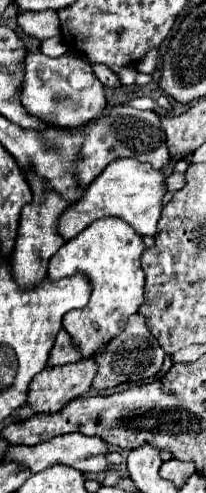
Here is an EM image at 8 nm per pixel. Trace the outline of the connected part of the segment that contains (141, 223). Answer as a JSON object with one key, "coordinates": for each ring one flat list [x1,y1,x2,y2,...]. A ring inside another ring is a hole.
{"coordinates":[[116,159,86,187,84,197,68,205,68,209,58,217,58,233,68,241,76,237,82,229,86,229,92,221,112,215,124,219,132,229,136,229,138,235,154,237,164,193,166,189,162,171,156,171,150,165,140,163,136,159]]}

